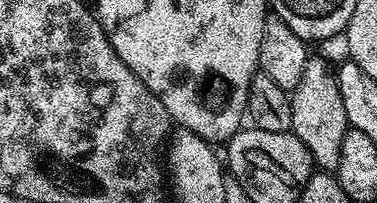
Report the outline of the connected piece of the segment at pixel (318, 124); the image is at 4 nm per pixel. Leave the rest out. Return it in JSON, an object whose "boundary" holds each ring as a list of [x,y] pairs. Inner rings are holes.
{"boundary":[[[310,56],[303,68],[303,77],[289,99],[291,104],[292,134],[307,148],[313,158],[313,165],[321,172],[335,172],[339,168],[339,148],[343,148],[343,136],[349,131],[350,124],[343,98],[340,96],[336,73],[330,63]]]}

